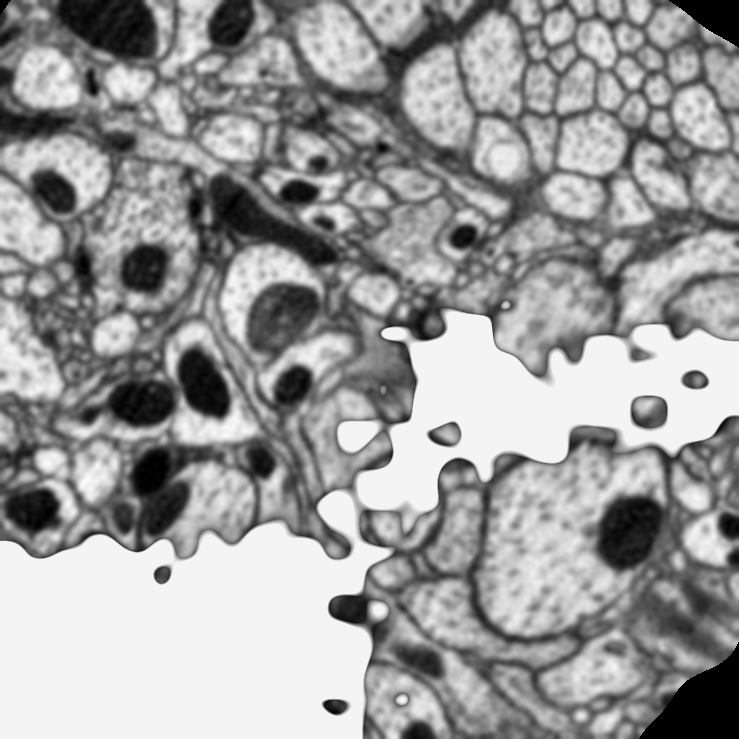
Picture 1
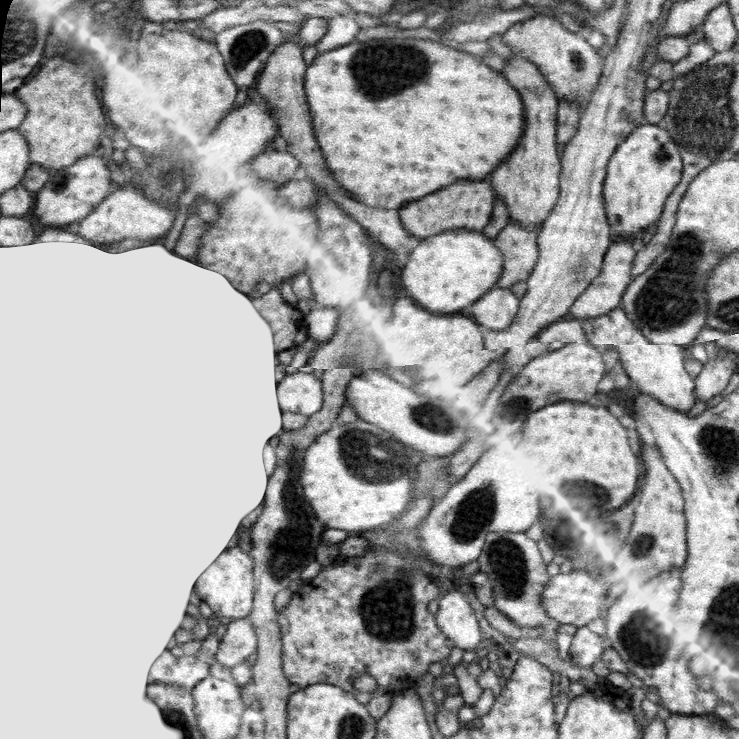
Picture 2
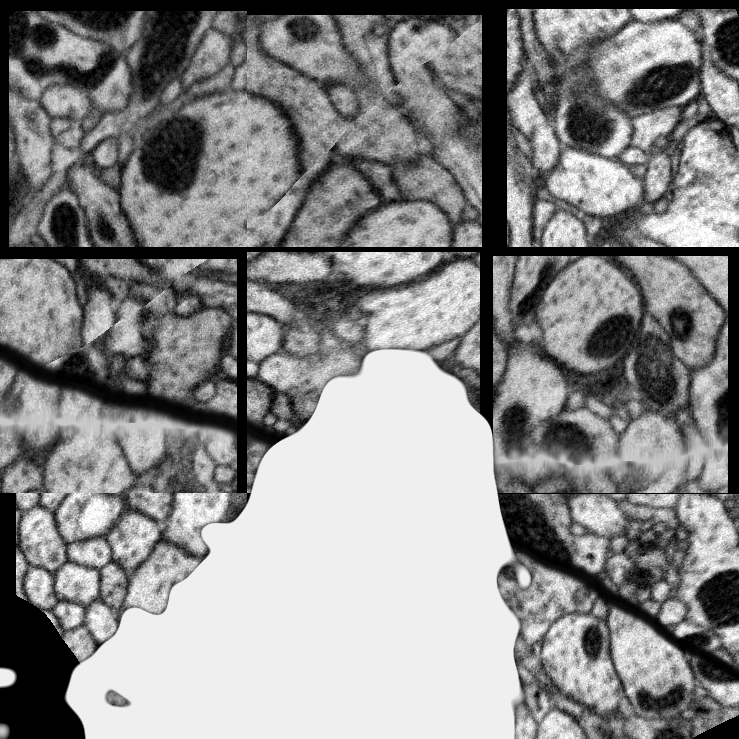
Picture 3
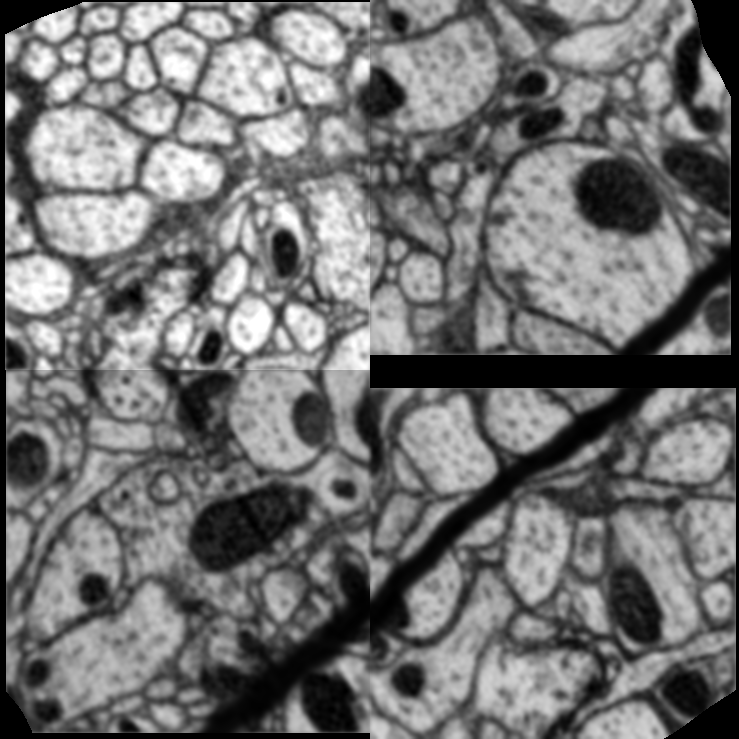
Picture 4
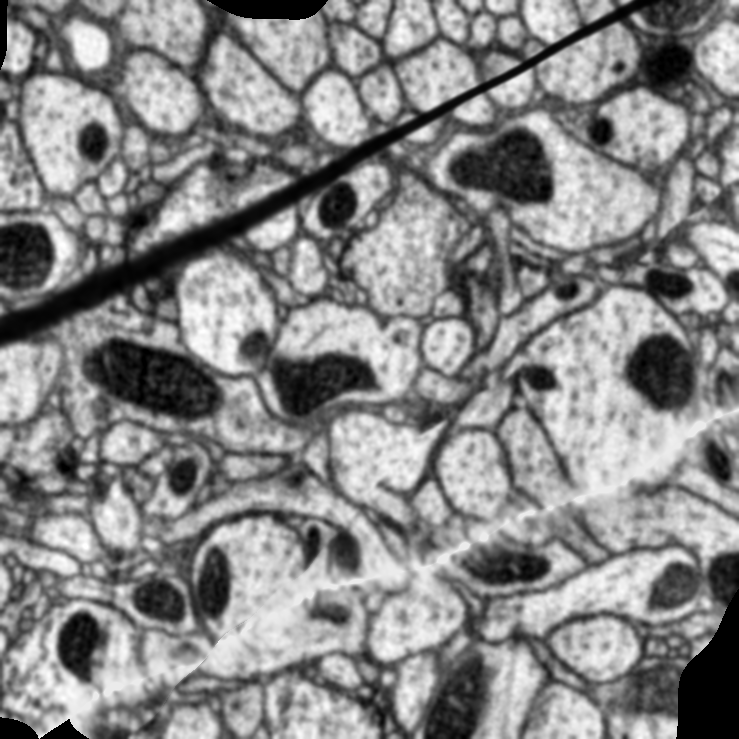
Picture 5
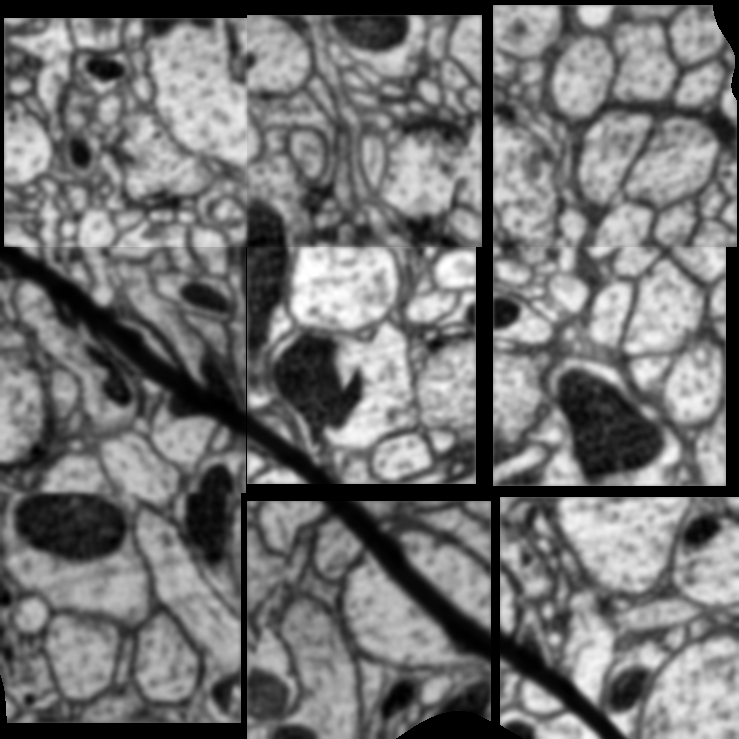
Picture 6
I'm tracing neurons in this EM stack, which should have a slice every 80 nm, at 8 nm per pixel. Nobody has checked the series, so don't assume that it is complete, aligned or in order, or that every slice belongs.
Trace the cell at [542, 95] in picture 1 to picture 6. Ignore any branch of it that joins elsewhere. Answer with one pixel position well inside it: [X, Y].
[677, 223]

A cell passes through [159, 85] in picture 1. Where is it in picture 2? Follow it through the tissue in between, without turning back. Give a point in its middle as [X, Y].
[240, 641]

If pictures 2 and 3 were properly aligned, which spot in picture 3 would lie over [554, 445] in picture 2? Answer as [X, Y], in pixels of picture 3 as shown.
[566, 316]

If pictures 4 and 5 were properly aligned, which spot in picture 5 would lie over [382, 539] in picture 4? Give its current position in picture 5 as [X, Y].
[253, 467]

